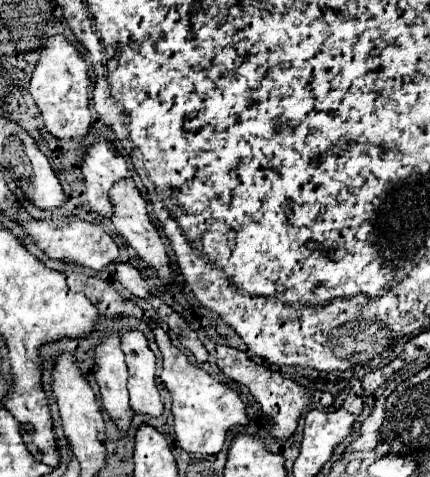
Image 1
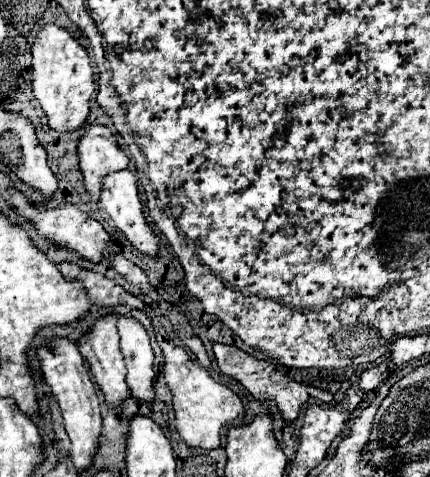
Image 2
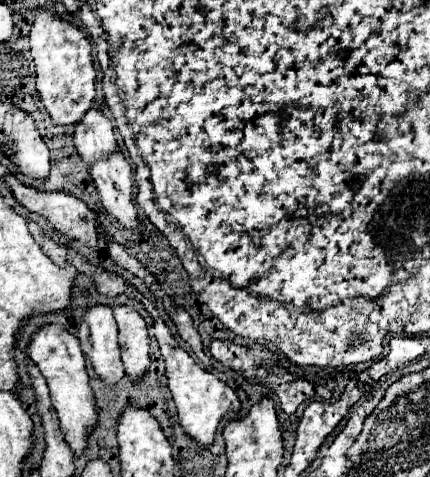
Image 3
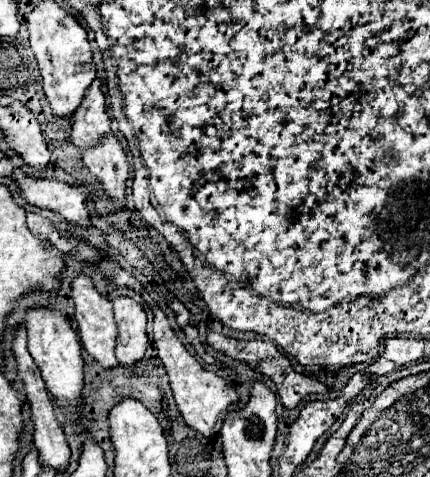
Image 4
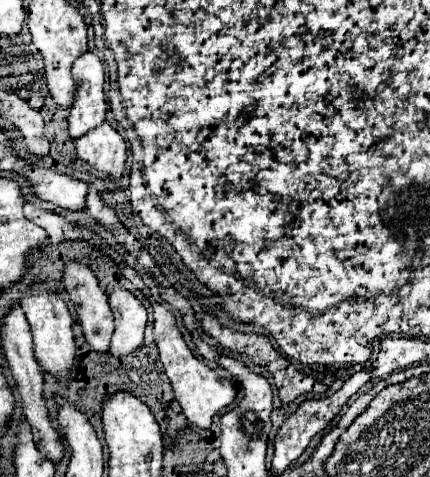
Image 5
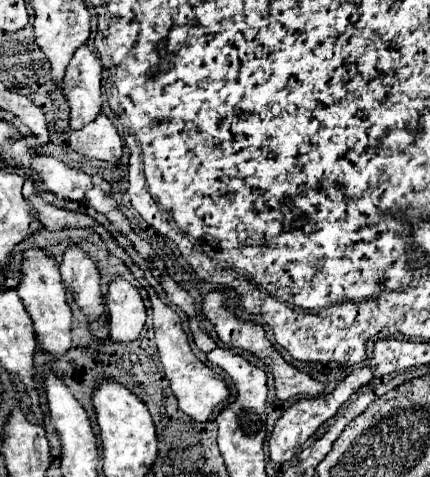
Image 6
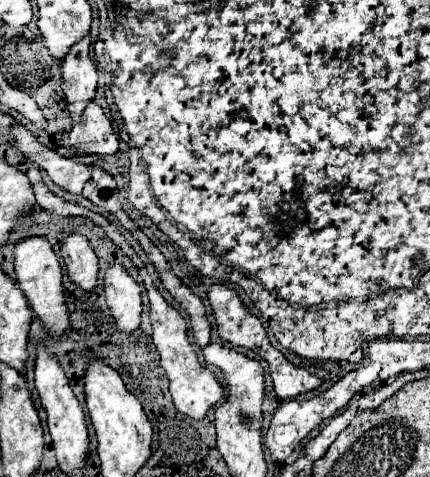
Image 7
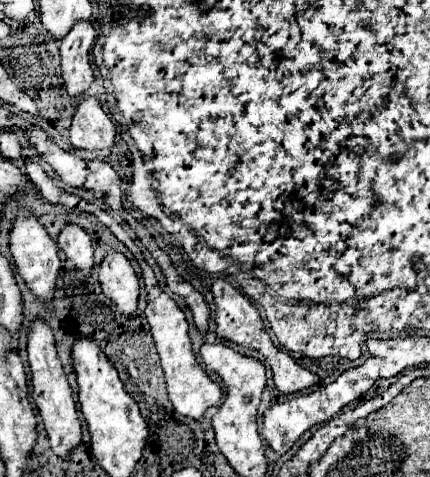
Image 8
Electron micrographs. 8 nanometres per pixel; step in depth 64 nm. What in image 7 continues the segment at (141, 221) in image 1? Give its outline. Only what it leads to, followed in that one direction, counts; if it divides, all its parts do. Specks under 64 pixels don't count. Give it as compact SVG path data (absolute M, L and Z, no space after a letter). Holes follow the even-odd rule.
M90 102L80 122L70 130L70 144L78 154L114 154L118 150L118 136L104 110Z

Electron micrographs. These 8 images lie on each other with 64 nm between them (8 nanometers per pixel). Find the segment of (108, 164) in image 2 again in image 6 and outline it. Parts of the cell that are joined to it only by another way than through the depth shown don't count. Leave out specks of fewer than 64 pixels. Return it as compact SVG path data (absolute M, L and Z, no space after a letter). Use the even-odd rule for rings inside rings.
M88 44L80 46L66 66L62 92L70 106L70 128L82 128L100 112L102 66Z

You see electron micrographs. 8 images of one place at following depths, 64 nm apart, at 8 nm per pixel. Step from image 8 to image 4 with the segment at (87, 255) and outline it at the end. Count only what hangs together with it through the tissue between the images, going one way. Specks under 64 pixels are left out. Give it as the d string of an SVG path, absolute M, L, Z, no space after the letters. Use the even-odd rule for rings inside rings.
M78 274L72 280L72 300L76 306L76 322L78 322L78 332L80 332L80 340L84 344L84 348L88 350L88 354L98 360L104 368L114 368L118 362L114 358L114 342L116 342L116 324L114 324L114 312L112 312L112 302L102 296L92 278L86 274Z

